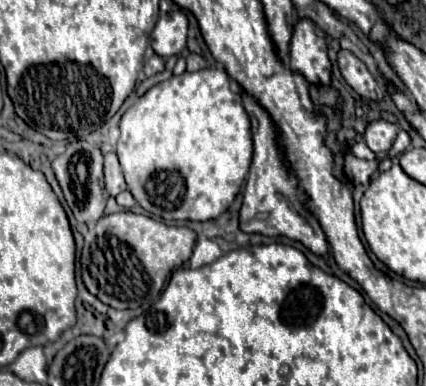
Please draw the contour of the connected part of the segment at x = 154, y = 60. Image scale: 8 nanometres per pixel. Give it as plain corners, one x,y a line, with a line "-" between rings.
151,56
147,62
145,62
145,76
153,76
157,72
163,72
165,70
165,62
161,56

